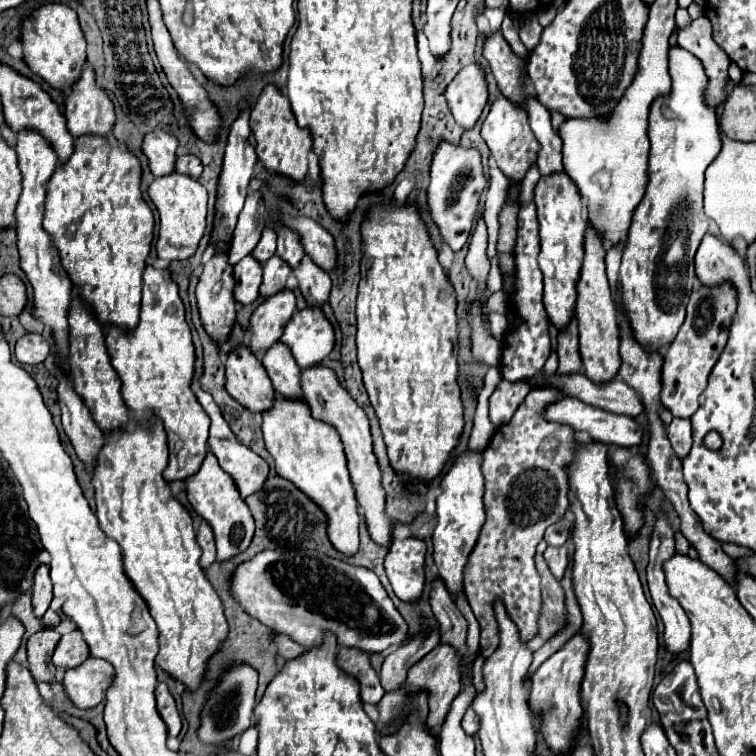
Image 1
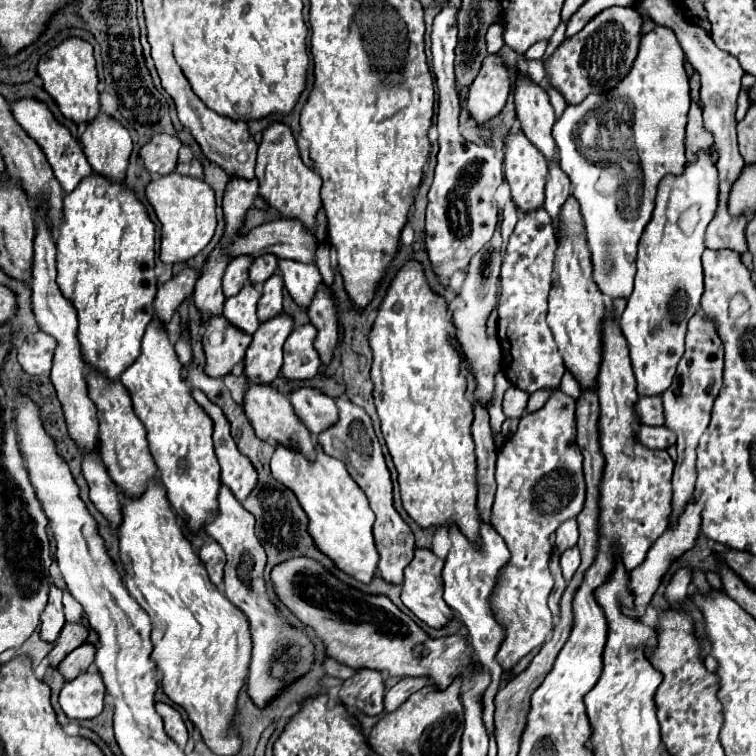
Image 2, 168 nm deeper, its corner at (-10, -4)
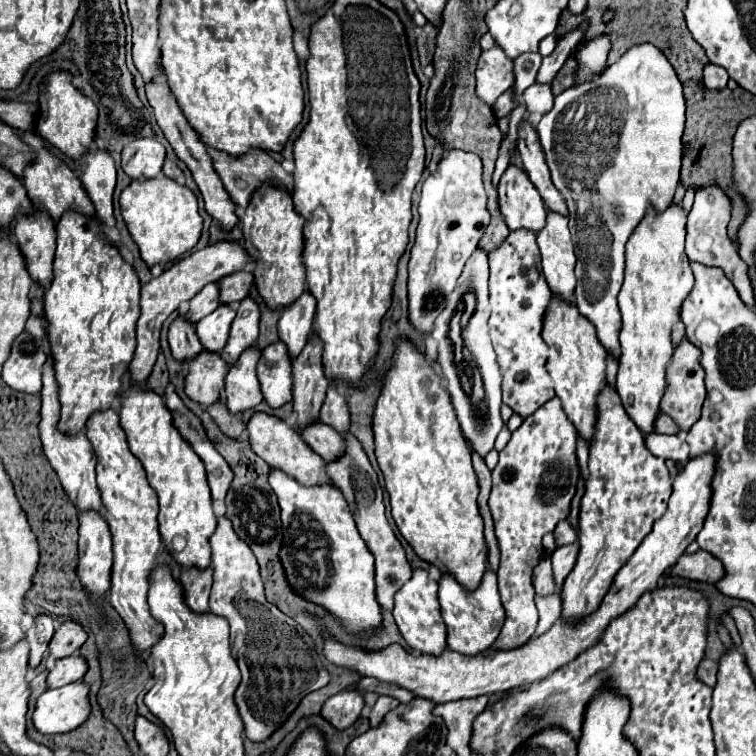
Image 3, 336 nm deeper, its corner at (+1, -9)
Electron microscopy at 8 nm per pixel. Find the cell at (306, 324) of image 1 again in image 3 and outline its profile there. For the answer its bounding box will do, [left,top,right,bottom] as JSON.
[257,342,293,408]

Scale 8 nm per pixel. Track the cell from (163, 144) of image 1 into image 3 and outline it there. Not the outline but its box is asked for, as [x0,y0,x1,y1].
[121,138,165,180]

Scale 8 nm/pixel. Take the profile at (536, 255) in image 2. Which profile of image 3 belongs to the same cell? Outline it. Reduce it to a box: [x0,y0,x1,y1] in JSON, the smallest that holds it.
[489,228,555,418]

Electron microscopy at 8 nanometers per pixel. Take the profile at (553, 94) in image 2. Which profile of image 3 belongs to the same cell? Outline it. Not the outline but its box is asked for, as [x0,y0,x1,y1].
[523,84,553,122]

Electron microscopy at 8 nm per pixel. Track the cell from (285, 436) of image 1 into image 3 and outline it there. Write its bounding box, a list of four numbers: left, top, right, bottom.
[269,470,381,632]

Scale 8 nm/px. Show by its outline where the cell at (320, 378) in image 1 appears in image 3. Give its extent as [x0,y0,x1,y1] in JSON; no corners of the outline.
[327,432,411,610]

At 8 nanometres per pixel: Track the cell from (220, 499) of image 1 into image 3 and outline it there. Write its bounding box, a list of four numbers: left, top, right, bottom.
[209,516,329,742]

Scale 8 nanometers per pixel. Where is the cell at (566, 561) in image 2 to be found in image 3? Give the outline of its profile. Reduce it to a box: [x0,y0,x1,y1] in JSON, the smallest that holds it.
[551,542,579,590]

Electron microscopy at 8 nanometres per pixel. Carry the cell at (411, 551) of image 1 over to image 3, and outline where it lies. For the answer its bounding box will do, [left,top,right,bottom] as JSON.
[393,568,447,654]

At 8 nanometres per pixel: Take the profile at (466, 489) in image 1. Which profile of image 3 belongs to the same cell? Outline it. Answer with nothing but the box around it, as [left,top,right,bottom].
[439,570,503,656]

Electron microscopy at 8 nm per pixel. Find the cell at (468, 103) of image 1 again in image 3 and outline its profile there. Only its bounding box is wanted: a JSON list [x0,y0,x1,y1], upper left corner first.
[475,48,513,106]

